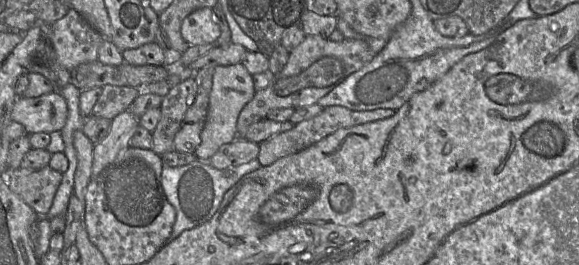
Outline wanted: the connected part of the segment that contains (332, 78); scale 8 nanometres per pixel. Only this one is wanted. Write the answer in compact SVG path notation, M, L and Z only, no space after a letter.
M306 35L304 40L289 52L284 68L274 74L266 88L255 91L252 100L243 107L237 121L237 136L243 135L250 125L265 119L272 110L297 109L316 104L349 75L372 61L375 55L364 39L344 39L335 42L329 38Z

